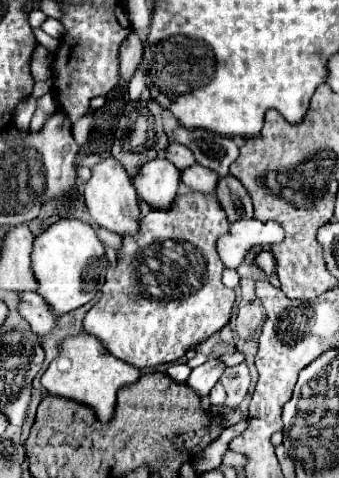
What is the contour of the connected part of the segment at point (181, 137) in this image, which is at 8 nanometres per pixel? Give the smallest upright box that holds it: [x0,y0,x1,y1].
[170,123,238,177]

